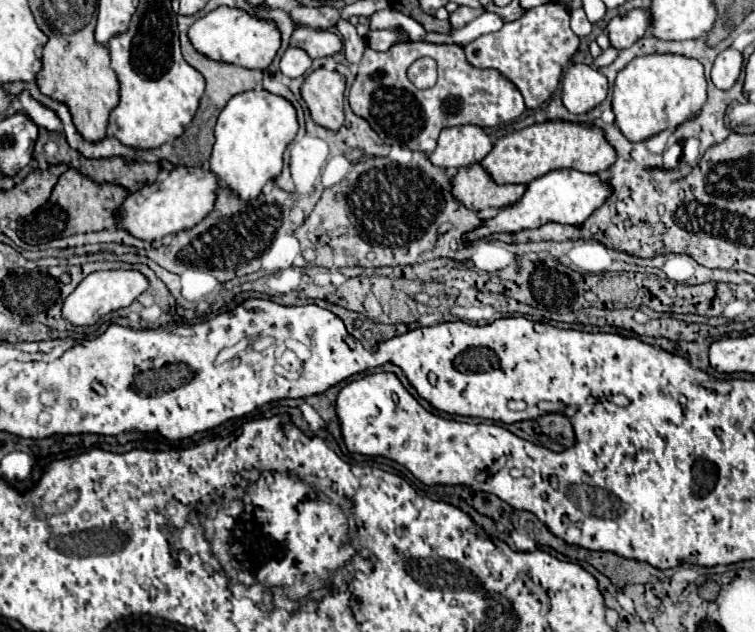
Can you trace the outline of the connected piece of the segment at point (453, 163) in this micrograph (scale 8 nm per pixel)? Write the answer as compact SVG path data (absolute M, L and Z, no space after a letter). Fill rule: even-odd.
M477 125L447 127L437 139L435 151L427 157L433 165L451 169L481 161L491 151L491 139Z

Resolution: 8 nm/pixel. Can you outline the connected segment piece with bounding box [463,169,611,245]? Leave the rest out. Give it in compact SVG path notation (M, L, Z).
M559 169L551 171L543 177L533 179L533 183L527 185L525 195L507 207L503 207L495 217L489 217L481 223L481 227L475 227L473 231L463 235L463 243L469 245L477 239L483 239L491 233L519 233L523 229L535 229L545 223L561 223L561 225L581 225L595 209L599 209L605 199L611 195L611 187L607 181L601 181L597 173L581 173L575 169Z

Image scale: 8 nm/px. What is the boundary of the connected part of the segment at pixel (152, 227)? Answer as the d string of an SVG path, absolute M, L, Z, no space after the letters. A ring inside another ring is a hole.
M175 167L163 179L127 195L125 201L121 203L121 211L117 211L117 225L135 239L143 241L163 239L165 235L195 227L213 209L215 191L217 191L217 177L211 171Z

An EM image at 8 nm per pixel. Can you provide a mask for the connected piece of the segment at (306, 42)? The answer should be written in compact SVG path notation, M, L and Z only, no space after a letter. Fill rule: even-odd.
M295 27L293 35L289 39L289 45L303 49L311 59L329 57L329 55L341 51L341 41L337 35L333 35L329 31L309 29L309 27Z

